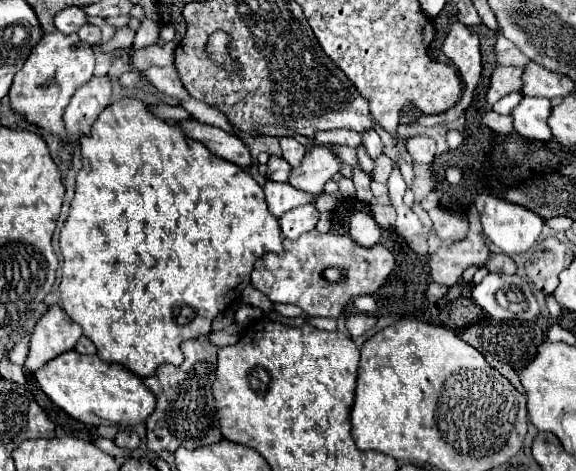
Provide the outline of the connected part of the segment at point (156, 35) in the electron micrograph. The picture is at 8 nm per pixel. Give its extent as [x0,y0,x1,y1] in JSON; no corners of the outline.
[134,18,160,48]

